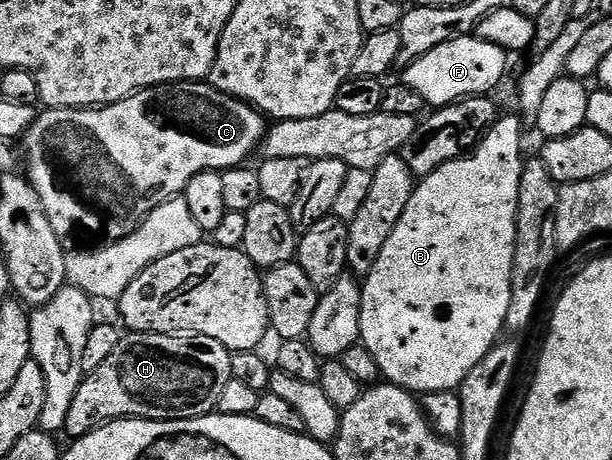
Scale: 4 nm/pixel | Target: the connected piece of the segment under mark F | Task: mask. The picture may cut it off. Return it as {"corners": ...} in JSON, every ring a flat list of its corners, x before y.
{"corners":[[469,35,459,37,450,43,442,43,442,47,434,47,422,59,412,61,410,67,403,70,403,84,414,87,418,95,422,95,425,106,439,107,452,105,465,97,478,97,491,94,492,88,504,77,508,69,509,54,494,43,486,43,480,37]]}

